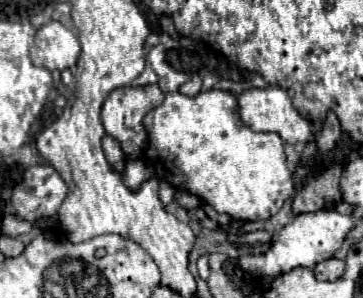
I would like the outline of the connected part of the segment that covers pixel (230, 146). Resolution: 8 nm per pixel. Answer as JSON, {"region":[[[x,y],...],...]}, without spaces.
{"region":[[[207,90],[195,98],[179,92],[167,94],[165,102],[145,118],[149,126],[147,160],[157,174],[163,174],[177,190],[189,190],[205,200],[217,212],[225,212],[235,220],[267,220],[277,214],[283,202],[293,194],[293,176],[287,168],[283,142],[277,134],[253,132],[239,116],[237,96],[225,90]]]}

